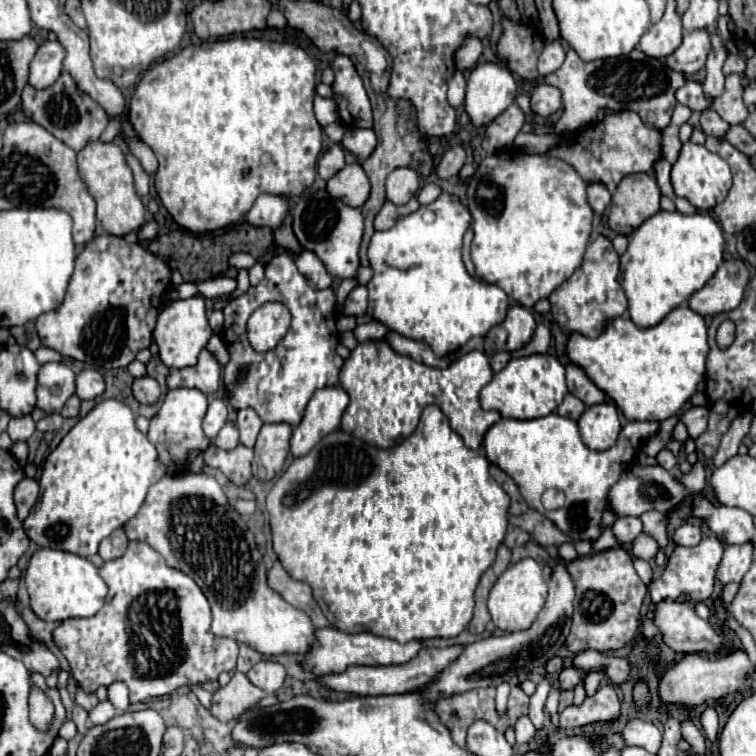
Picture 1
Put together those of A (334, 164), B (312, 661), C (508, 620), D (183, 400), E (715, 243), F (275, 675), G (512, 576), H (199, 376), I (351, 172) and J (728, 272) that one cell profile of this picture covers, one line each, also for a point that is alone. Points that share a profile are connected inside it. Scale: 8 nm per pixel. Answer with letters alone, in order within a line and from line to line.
A
B
C G
D
E
F
H
I
J

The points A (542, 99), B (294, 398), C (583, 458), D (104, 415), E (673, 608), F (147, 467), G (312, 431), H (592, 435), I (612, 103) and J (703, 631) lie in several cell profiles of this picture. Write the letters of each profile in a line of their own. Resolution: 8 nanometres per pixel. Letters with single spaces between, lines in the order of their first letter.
A
B
C
D F
E J
G
H
I

